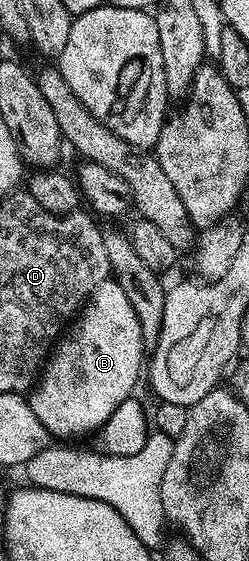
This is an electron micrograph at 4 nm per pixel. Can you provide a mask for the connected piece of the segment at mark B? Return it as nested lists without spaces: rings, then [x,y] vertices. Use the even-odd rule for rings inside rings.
[[[109,278],[95,288],[81,315],[54,345],[37,387],[30,393],[32,410],[52,437],[90,437],[135,392],[144,364],[145,349],[137,314],[133,314],[125,290]]]

